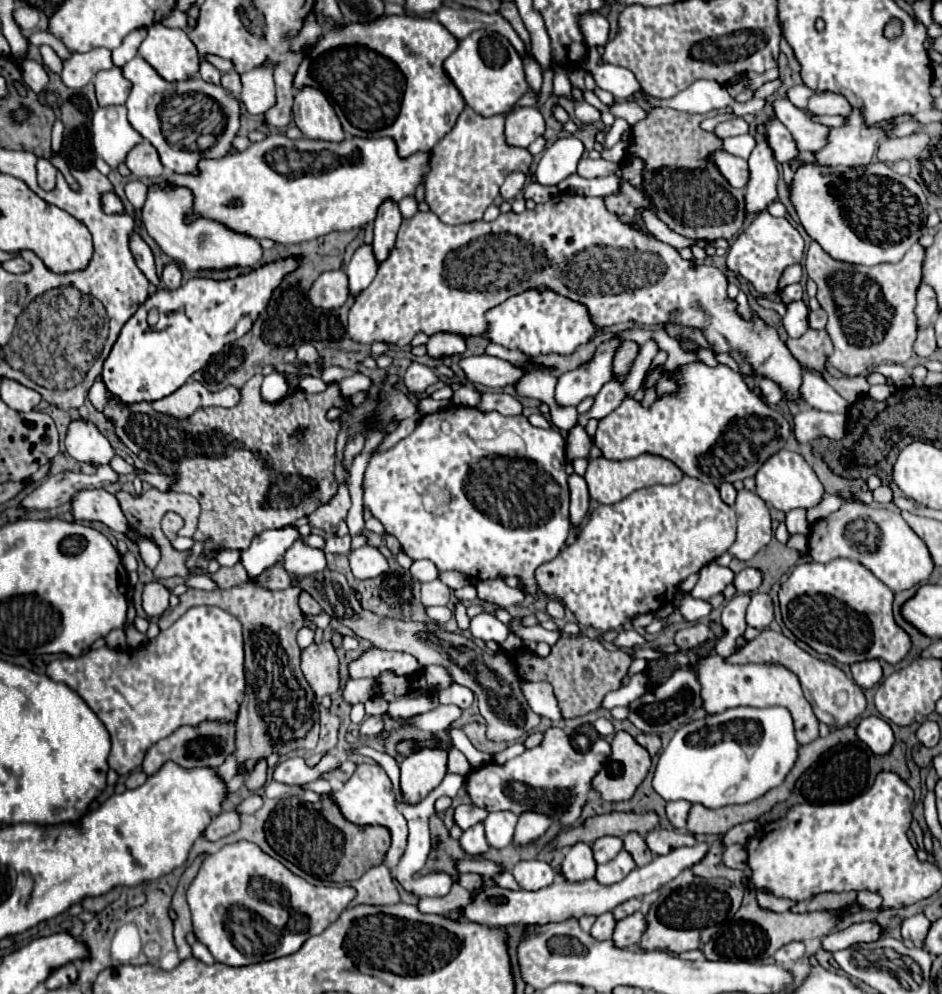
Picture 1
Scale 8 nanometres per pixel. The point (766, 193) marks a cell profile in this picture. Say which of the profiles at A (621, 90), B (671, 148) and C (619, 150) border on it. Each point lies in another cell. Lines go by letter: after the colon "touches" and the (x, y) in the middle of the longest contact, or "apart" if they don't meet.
A: apart
B: touches (744, 204)
C: apart

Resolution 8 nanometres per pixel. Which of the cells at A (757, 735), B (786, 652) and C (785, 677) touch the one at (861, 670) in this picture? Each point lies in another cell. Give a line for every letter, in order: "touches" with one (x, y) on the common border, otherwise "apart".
A: apart
B: touches (857, 684)
C: apart

